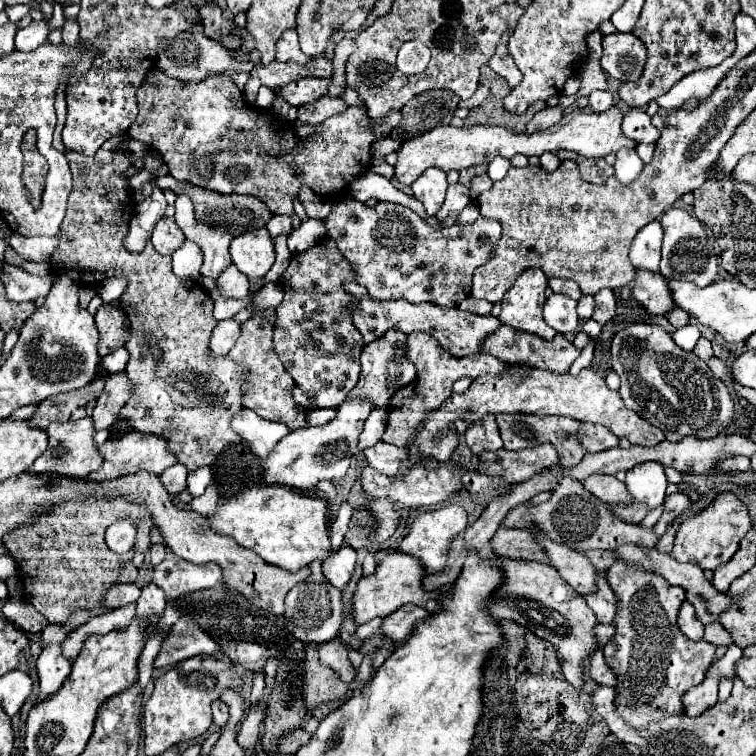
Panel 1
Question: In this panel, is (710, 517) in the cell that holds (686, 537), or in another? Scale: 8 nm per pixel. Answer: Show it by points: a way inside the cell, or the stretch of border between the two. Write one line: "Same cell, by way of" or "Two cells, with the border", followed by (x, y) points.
Same cell, by way of (702, 534)

